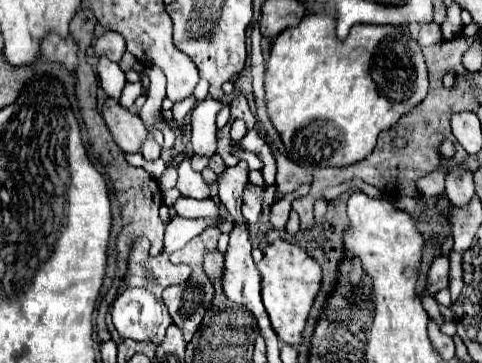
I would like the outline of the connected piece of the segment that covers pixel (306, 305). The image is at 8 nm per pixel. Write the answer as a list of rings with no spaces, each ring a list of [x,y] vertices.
[[[275,239],[271,247],[265,249],[263,259],[257,263],[257,269],[263,275],[263,305],[271,319],[271,327],[283,343],[299,345],[303,341],[303,331],[315,301],[315,295],[321,289],[321,267],[295,243]]]

